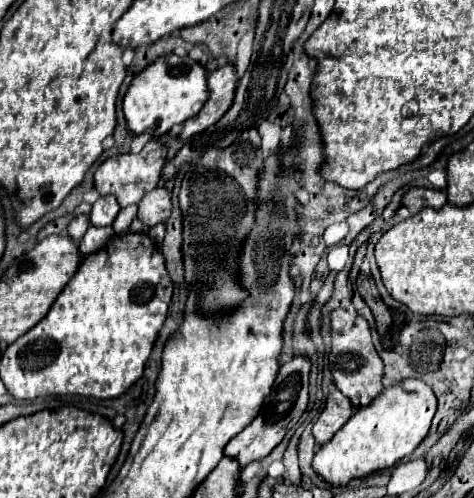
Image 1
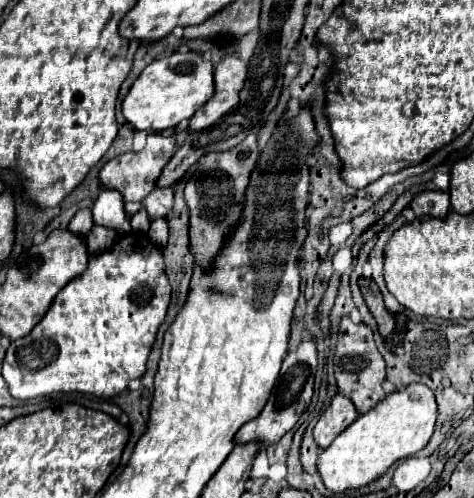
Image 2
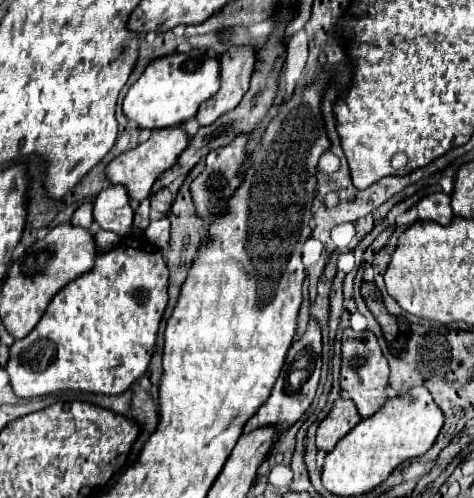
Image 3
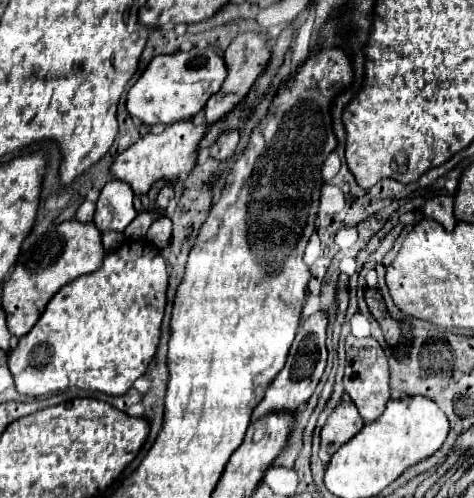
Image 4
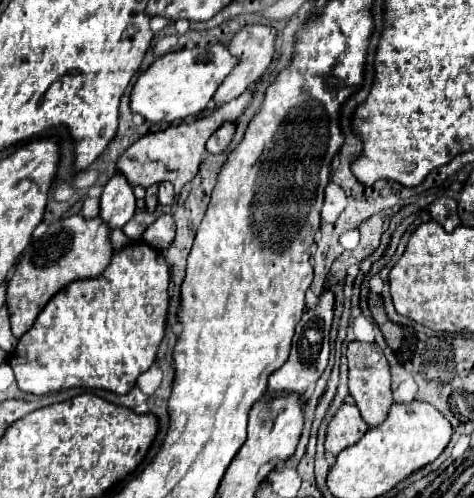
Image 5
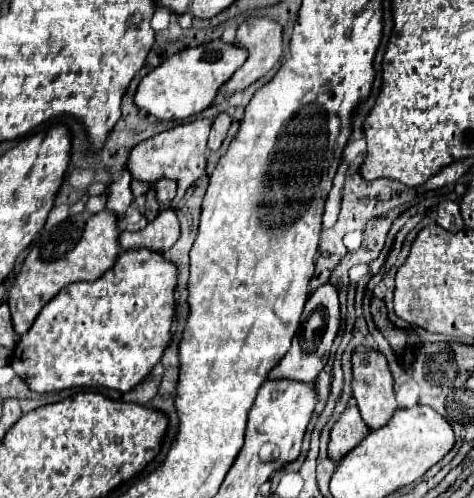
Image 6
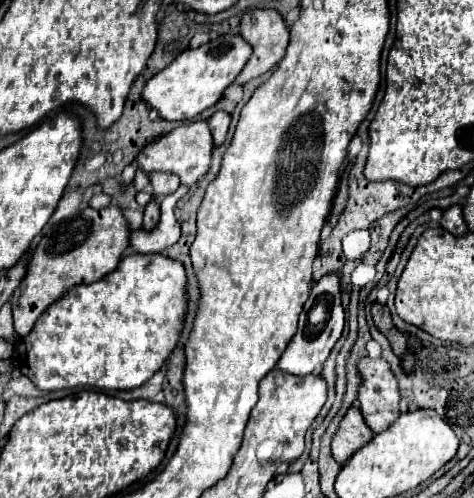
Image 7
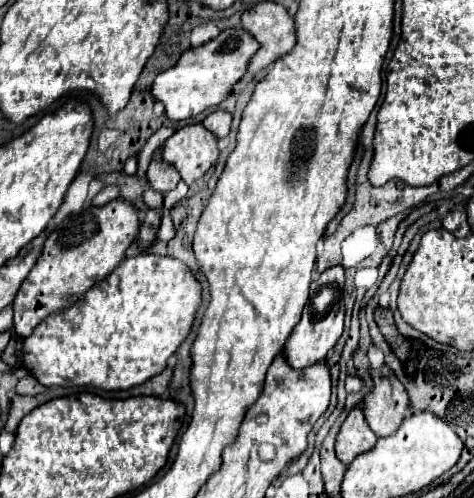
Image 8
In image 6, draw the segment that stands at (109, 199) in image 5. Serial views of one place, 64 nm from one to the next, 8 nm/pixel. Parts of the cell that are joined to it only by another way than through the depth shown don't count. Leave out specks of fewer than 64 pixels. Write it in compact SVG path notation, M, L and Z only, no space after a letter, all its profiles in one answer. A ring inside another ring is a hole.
M124 170L122 176L120 176L120 180L112 182L106 188L106 198L108 198L106 208L112 210L112 212L116 212L118 218L124 216L124 210L130 206L130 202L134 198L132 192L130 192L130 182L132 182L132 176L130 176L128 170Z

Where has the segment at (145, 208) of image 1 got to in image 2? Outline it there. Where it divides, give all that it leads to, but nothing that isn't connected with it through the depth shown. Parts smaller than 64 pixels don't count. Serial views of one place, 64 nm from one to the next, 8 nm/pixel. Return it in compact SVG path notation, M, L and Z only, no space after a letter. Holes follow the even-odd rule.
M156 188L152 194L144 198L144 208L148 210L150 218L166 218L172 208L172 188Z

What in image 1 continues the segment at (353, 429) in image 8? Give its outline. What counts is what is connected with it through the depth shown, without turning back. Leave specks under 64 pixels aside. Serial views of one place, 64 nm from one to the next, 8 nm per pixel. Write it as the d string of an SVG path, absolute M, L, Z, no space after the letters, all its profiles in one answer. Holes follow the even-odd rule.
M332 392L326 400L326 408L320 414L318 422L312 428L312 436L318 442L318 446L332 440L332 436L348 422L348 416L352 416L354 408L352 402L342 392Z

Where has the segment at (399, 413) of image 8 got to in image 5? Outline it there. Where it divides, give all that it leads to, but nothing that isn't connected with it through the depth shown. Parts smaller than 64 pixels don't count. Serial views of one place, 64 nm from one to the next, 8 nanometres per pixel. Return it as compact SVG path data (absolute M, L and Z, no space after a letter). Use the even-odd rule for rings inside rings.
M352 342L348 344L348 366L350 366L350 396L356 400L356 406L368 426L376 426L384 422L384 416L388 416L388 408L394 404L392 390L390 390L390 370L388 362L384 358L384 352L378 344L366 344L366 342Z

